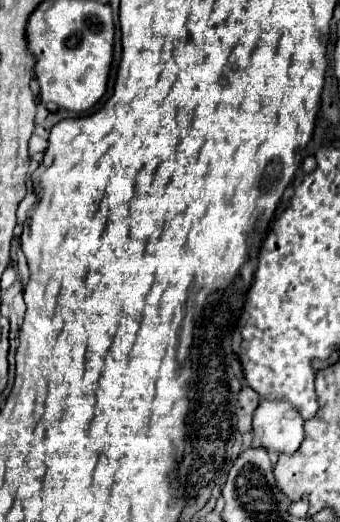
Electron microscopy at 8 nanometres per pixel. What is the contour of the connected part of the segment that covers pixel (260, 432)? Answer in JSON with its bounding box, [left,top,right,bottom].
[251,398,305,452]

